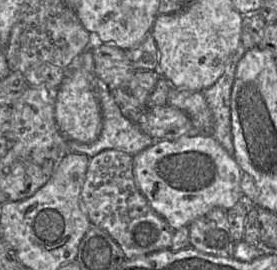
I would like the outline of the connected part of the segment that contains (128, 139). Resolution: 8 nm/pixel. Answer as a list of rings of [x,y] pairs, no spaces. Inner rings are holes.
[[[93,77],[93,87],[101,105],[101,134],[89,144],[67,140],[70,153],[83,153],[91,158],[103,150],[115,149],[134,157],[155,141],[161,140],[144,134],[137,124],[128,120],[116,104],[109,87],[98,77]]]

